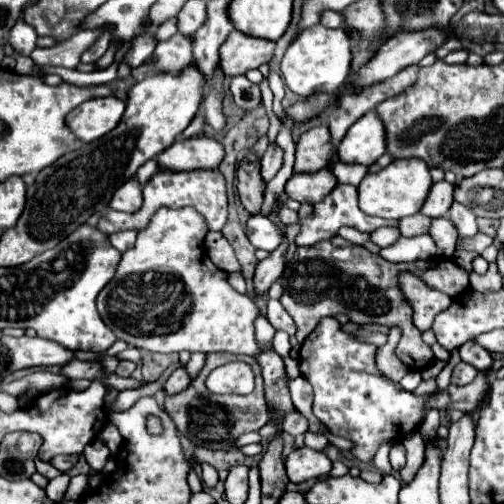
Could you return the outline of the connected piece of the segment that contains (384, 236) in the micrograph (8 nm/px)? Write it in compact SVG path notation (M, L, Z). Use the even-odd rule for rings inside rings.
M379 227L377 231L371 233L371 241L377 245L377 247L389 247L393 245L397 239L399 239L399 229L397 227Z

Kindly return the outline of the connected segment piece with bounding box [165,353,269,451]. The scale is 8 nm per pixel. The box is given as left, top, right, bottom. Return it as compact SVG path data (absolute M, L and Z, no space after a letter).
M225 353L207 355L207 363L201 369L201 373L195 377L195 381L191 381L191 385L185 387L185 391L165 397L165 411L175 421L179 433L185 435L187 439L191 439L199 447L227 451L239 435L249 433L249 431L259 431L265 423L269 423L269 413L267 413L267 405L265 405L265 387L263 387L263 379L261 379L261 365L257 363L257 359L251 357L251 361L249 361L249 365L253 367L253 371L257 375L257 385L255 385L253 393L249 393L249 395L215 395L205 387L207 375L215 367L225 365L229 361L243 361L243 357L225 355Z

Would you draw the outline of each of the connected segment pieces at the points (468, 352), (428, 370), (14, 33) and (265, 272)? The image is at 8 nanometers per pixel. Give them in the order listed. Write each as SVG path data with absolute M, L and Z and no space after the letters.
M467 341L465 345L461 345L461 347L459 347L459 355L461 355L461 359L463 359L465 363L473 365L473 367L479 369L479 371L489 369L489 367L493 365L493 357L489 355L489 351L483 349L483 347L479 347L479 345L475 345L473 341Z
M433 361L429 367L425 367L423 369L423 373L421 373L421 377L423 377L423 381L429 381L429 379L435 379L439 373L441 373L441 369L445 367L447 363L445 361Z
M17 21L9 35L9 43L15 47L15 51L21 55L29 55L35 49L35 41L37 41L35 29L25 21Z
M283 241L283 245L281 245L279 249L271 251L271 255L269 255L267 259L259 261L259 265L257 265L257 269L255 269L255 277L253 277L255 291L257 291L259 295L267 293L269 287L271 287L271 283L281 277L281 271L283 271L283 267L285 267L285 263L283 263L283 253L285 253L285 251L287 251L287 241Z

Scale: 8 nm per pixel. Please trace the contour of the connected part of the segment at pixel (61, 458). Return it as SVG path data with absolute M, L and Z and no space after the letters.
M57 455L57 457L53 457L49 463L51 463L53 467L57 467L61 473L65 473L65 471L69 471L69 469L77 463L77 455L71 455L71 457L67 457L67 455Z

